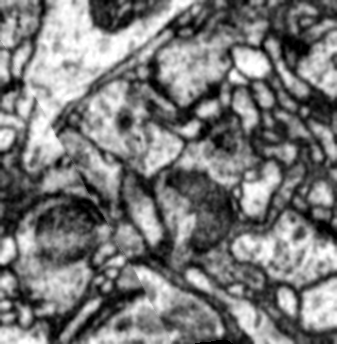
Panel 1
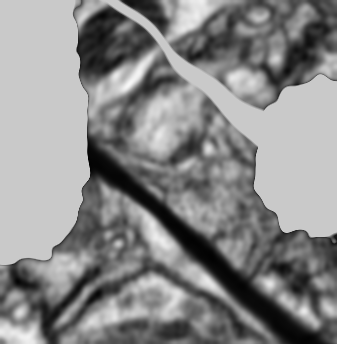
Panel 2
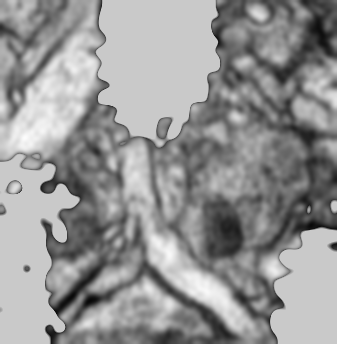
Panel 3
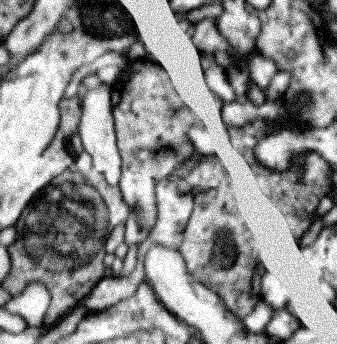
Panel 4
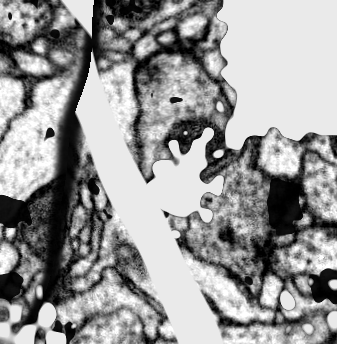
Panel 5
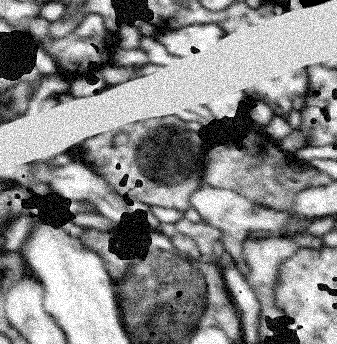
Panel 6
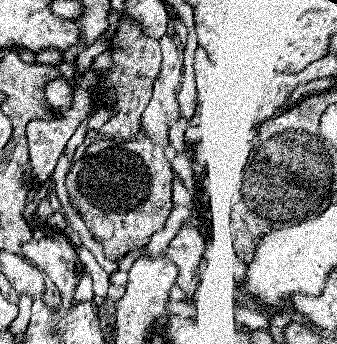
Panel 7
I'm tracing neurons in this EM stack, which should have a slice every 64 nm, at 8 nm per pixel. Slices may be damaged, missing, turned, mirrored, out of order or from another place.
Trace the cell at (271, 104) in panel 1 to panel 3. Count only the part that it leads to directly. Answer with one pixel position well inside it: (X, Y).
(250, 90)

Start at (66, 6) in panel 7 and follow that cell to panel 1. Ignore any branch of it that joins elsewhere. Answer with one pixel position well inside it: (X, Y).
(288, 301)

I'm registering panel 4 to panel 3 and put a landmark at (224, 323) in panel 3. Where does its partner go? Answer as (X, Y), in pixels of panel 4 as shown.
(214, 343)

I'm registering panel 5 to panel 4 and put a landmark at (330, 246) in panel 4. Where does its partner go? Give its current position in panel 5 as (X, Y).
(309, 241)

